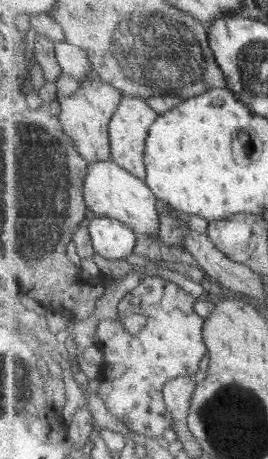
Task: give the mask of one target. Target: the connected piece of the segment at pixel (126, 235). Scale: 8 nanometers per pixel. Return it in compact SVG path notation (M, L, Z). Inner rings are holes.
M96 216L88 227L95 253L112 260L123 260L127 255L133 254L138 237L125 222Z

